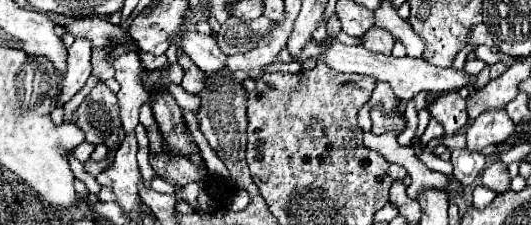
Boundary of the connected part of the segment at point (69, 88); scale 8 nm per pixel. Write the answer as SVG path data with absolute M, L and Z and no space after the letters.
M75 39L75 43L67 51L67 71L61 79L57 107L63 107L87 83L89 75L91 75L91 45L87 45L87 41Z

